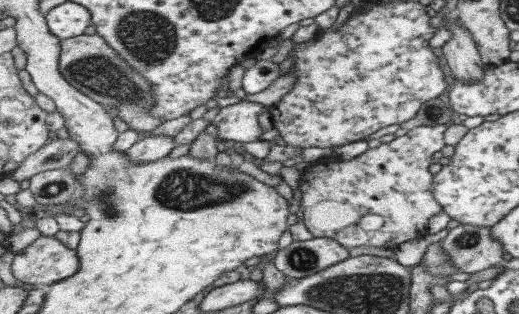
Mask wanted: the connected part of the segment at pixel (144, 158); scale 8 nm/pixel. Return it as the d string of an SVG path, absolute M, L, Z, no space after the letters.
M143 134L136 143L133 143L123 152L131 163L148 163L165 157L173 147L173 138L169 136Z

